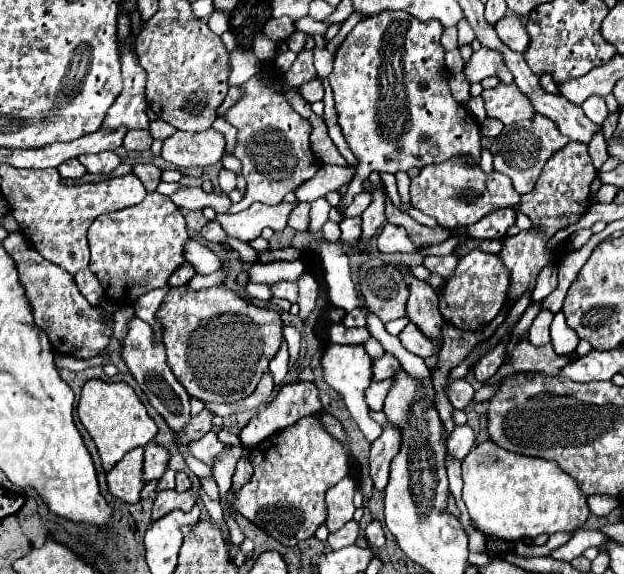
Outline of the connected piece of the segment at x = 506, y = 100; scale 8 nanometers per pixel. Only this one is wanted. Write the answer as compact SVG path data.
M499 84L491 90L483 90L481 98L485 100L487 116L497 118L503 124L513 124L533 116L533 106L525 96L521 96L515 84Z

